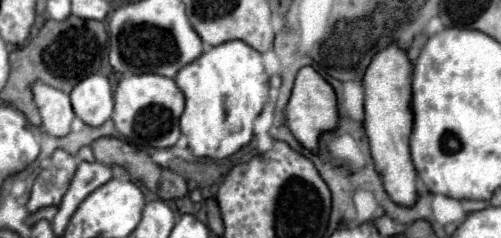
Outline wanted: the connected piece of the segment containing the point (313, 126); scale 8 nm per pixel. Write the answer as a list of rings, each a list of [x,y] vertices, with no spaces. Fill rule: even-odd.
[[[304,66],[298,70],[292,96],[286,104],[286,126],[292,132],[292,136],[310,152],[318,154],[320,150],[320,138],[324,132],[330,132],[338,126],[340,114],[338,114],[338,102],[336,102],[336,92],[324,76],[314,70],[312,66]]]

